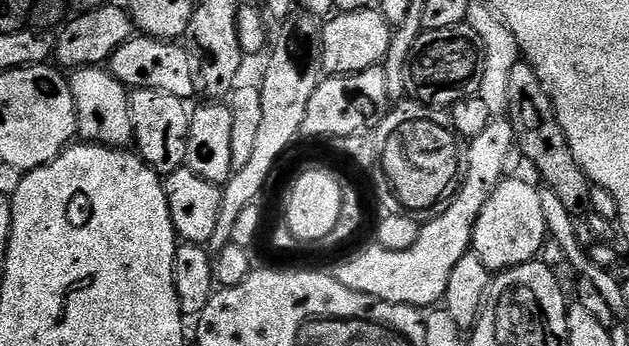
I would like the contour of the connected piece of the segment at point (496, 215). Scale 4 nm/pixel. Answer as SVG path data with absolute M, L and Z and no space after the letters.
M507 177L491 192L476 220L472 252L484 260L490 271L501 272L535 261L547 241L539 187L534 187L530 182L521 182L518 178Z

